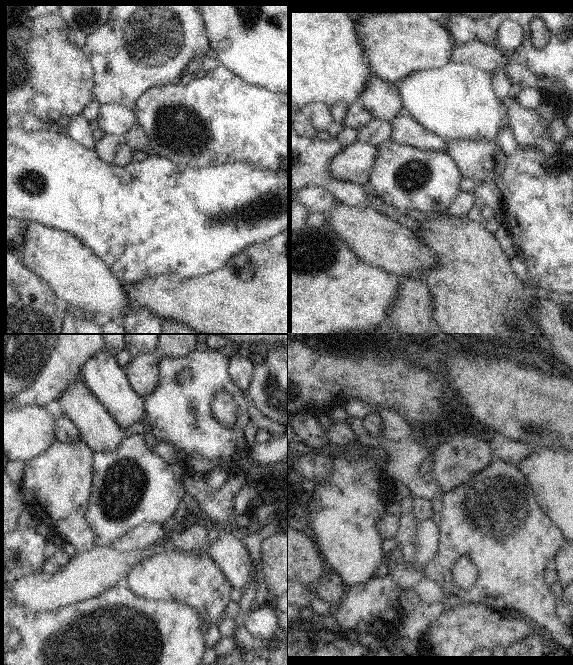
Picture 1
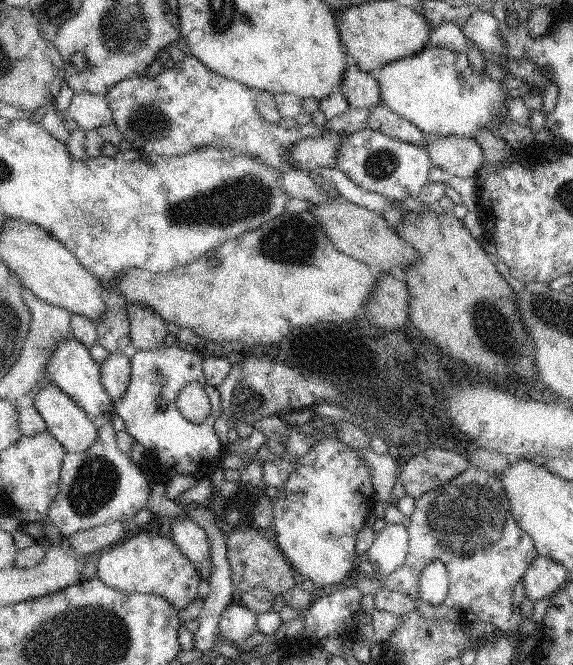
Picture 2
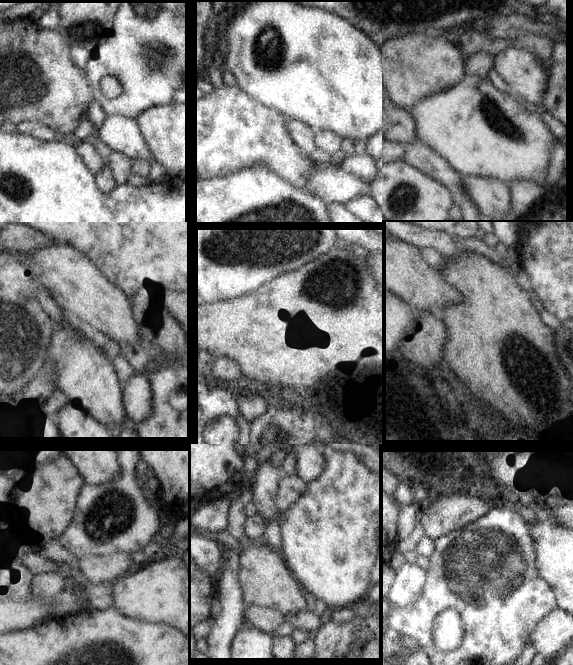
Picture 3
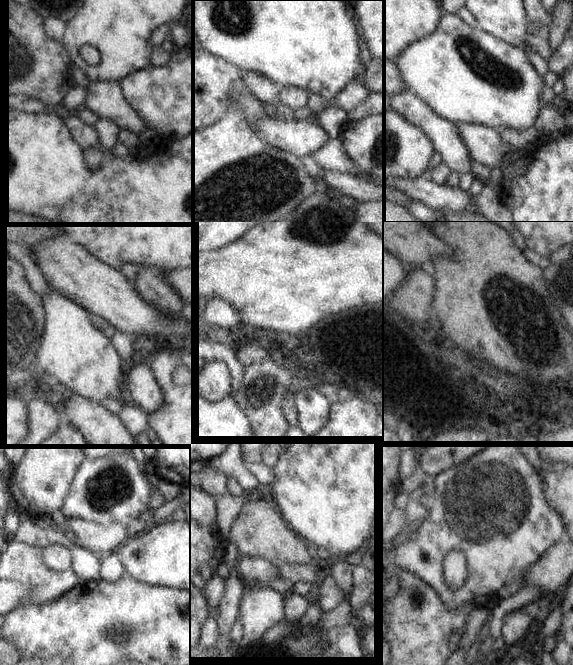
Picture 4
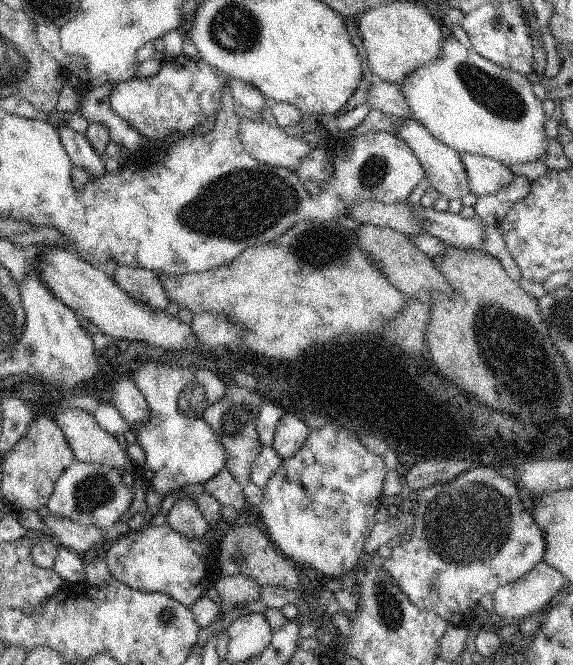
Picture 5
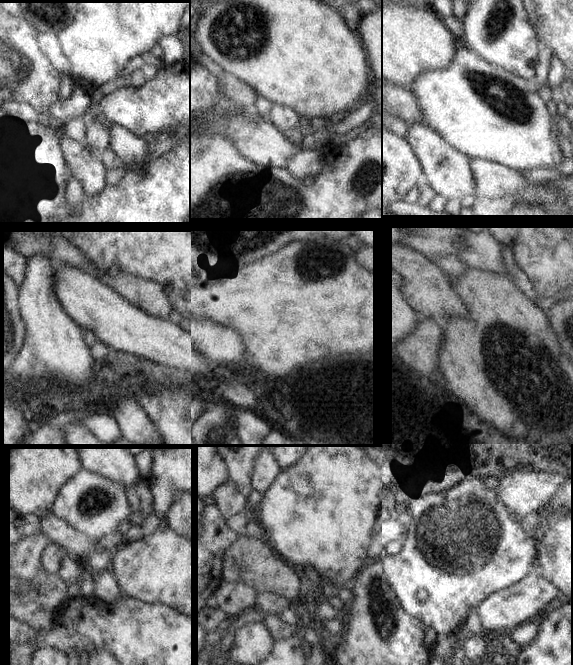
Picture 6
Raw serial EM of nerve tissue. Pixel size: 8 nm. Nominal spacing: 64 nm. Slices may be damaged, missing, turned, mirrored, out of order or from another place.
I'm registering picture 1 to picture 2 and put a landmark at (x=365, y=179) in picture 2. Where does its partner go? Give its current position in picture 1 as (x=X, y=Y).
(x=395, y=192)

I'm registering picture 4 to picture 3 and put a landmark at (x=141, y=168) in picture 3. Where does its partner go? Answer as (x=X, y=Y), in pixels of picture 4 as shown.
(x=126, y=133)

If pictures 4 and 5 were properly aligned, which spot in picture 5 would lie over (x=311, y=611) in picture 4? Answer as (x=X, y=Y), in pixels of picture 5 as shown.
(x=296, y=636)

